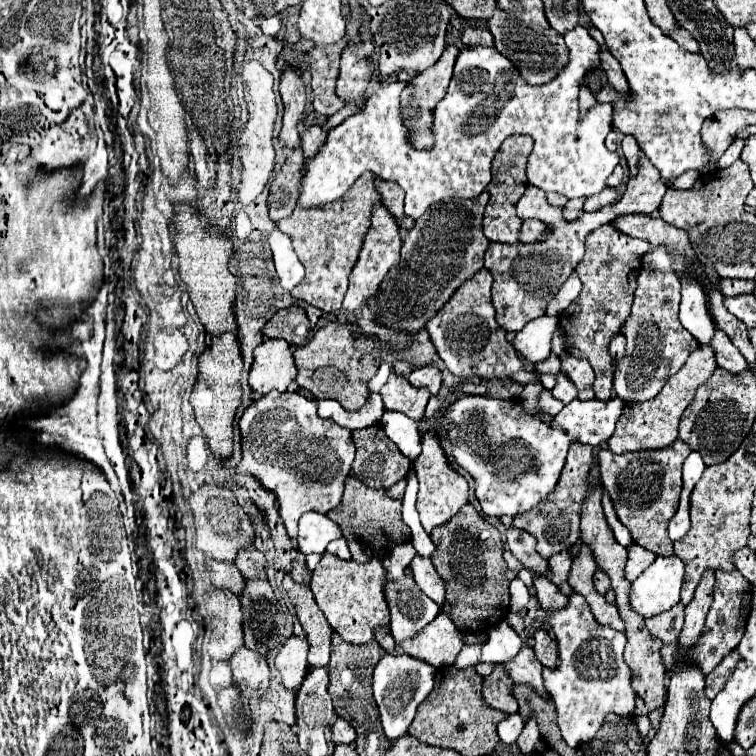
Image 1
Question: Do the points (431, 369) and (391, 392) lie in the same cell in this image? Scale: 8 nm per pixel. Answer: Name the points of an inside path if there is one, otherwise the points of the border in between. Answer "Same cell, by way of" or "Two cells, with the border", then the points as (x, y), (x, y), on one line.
Two cells, with the border (407, 377), (407, 380), (411, 382), (413, 386), (416, 386), (417, 388), (424, 387), (426, 389), (429, 389), (429, 392), (431, 392), (432, 395)

